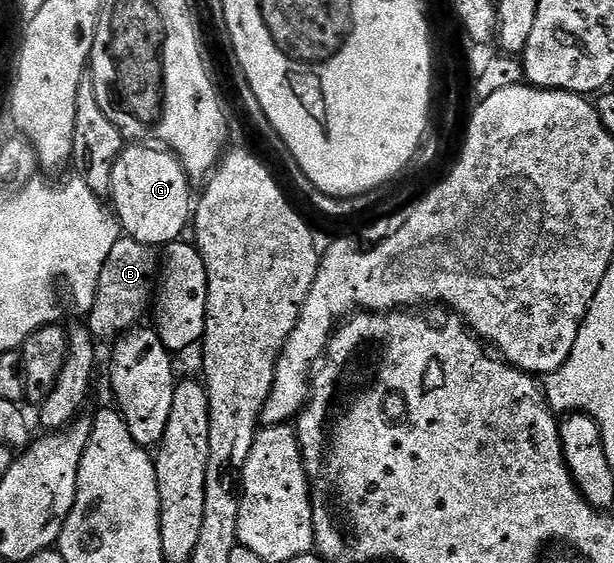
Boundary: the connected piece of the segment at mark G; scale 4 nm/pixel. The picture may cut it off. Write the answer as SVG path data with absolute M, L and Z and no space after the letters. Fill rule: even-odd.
M155 144L124 145L121 156L113 166L113 184L109 195L113 213L119 220L122 233L146 246L162 248L171 242L178 242L184 237L183 229L188 229L193 218L193 194L191 198L192 179L183 171L179 159L166 148Z

